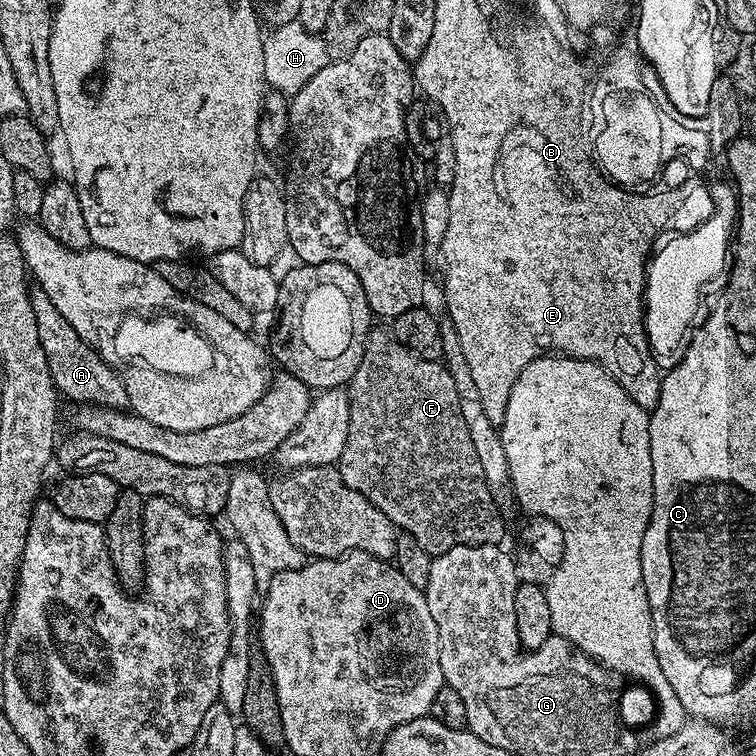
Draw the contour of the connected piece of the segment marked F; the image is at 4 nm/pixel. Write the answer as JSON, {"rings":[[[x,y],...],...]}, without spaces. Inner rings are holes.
{"rings":[[[376,330],[369,335],[362,362],[358,362],[358,370],[346,391],[350,402],[350,430],[338,467],[340,477],[350,490],[358,490],[358,494],[378,506],[396,529],[410,534],[432,557],[441,556],[459,544],[501,543],[506,520],[494,506],[474,442],[470,442],[470,430],[466,430],[466,418],[462,418],[454,378],[441,361],[422,358],[387,331]]]}

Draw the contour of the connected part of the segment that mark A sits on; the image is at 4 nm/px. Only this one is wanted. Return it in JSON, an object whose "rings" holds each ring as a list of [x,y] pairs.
{"rings":[[[39,288],[31,291],[31,306],[34,307],[34,322],[38,322],[38,338],[42,342],[42,350],[46,350],[46,362],[50,362],[52,381],[56,383],[57,393],[68,400],[77,400],[80,406],[98,408],[128,408],[128,395],[119,374],[104,361],[92,347],[87,344],[62,318],[58,306],[50,302],[49,296]]]}

